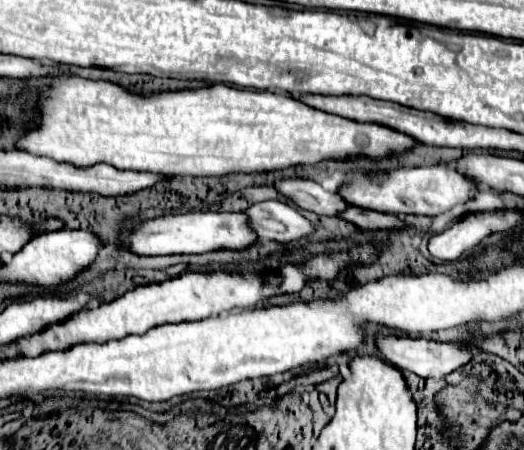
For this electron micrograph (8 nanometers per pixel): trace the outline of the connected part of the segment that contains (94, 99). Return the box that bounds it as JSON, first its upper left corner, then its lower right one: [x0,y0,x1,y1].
[16,78,418,176]

